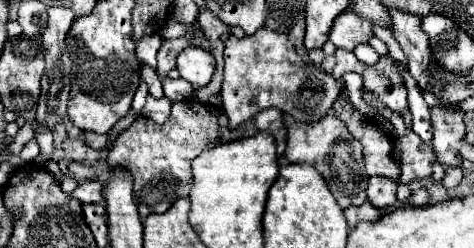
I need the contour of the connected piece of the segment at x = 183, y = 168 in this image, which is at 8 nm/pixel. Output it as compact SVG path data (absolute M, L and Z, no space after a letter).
M182 100L174 102L172 114L164 124L156 124L146 116L138 116L136 122L116 138L108 154L108 164L110 168L130 170L134 176L134 200L138 200L136 206L140 210L140 218L146 218L154 212L162 214L178 198L186 198L190 194L190 162L198 154L212 148L214 144L226 144L232 140L238 140L238 130L228 128L228 118L222 110L198 100Z

